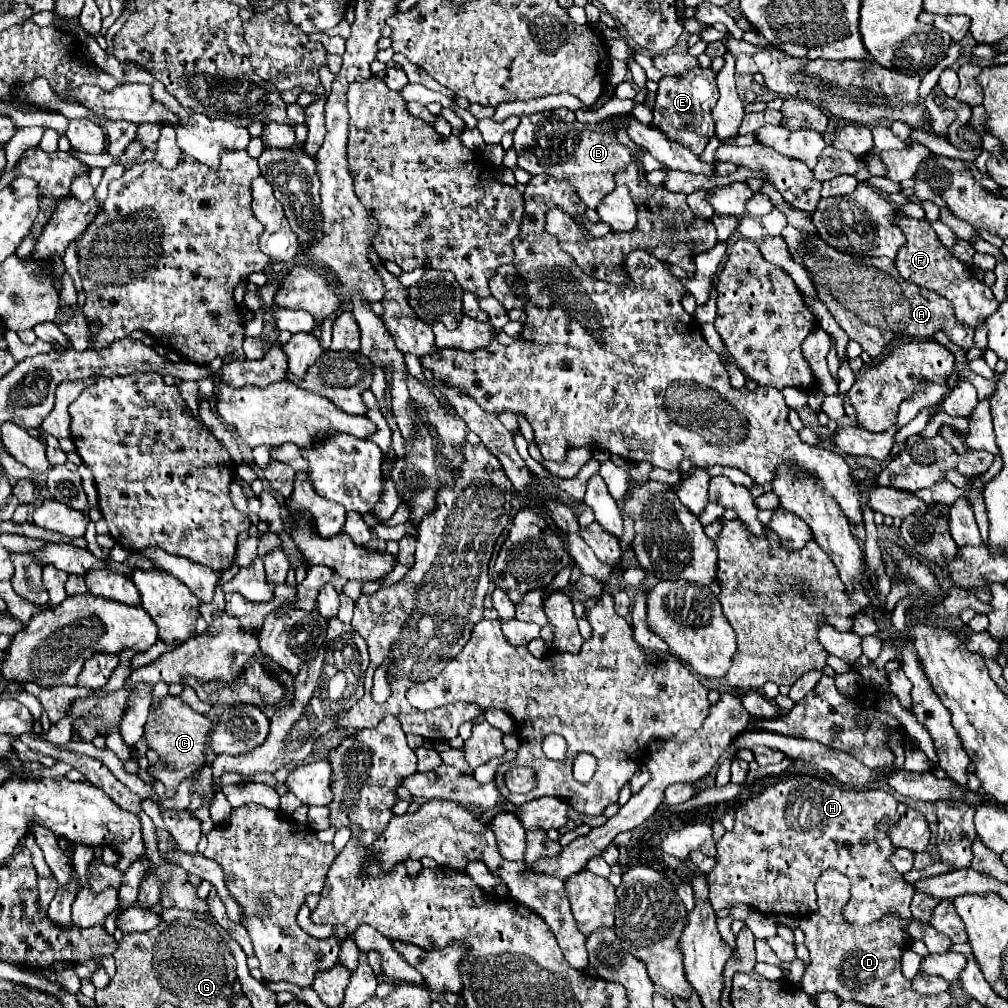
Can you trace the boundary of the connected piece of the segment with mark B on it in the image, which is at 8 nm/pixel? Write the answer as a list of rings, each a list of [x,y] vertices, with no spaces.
[[[568,108],[520,118],[520,126],[514,132],[514,150],[518,154],[518,168],[530,176],[544,172],[556,180],[570,182],[576,188],[578,198],[588,208],[596,208],[598,202],[602,202],[602,198],[614,190],[614,172],[618,168],[626,168],[632,162],[630,150],[616,140],[616,134],[608,130],[588,130]]]

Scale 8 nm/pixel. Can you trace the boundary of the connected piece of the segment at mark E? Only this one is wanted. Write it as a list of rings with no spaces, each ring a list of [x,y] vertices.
[[[696,68],[682,76],[666,76],[660,82],[660,88],[656,92],[654,102],[654,126],[658,126],[662,132],[666,132],[670,138],[680,142],[682,146],[690,148],[694,154],[702,154],[710,136],[714,134],[714,120],[712,120],[712,108],[718,100],[718,88],[716,88],[716,74],[714,70]]]

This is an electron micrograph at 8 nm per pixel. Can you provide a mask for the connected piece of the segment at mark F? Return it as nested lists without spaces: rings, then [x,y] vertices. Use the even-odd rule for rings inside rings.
[[[896,218],[896,224],[906,234],[906,244],[898,250],[896,260],[894,260],[898,272],[902,274],[902,278],[906,278],[908,282],[914,282],[916,286],[934,290],[934,292],[942,294],[944,298],[948,298],[954,304],[958,322],[962,322],[964,326],[976,328],[990,314],[994,314],[994,310],[1000,306],[1000,302],[996,302],[992,290],[984,282],[976,280],[966,264],[962,264],[956,258],[952,258],[952,254],[938,240],[938,236],[932,230],[928,220]]]

